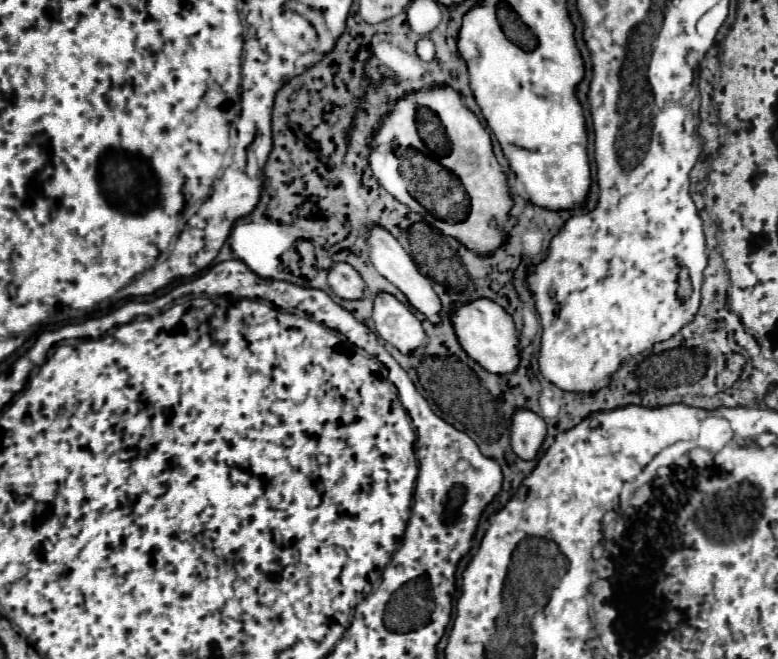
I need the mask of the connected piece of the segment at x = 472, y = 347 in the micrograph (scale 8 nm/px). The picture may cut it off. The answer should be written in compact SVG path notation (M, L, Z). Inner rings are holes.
M479 299L479 301L473 301L465 307L461 307L453 315L453 323L455 323L455 333L459 337L461 347L483 369L487 369L493 375L509 375L519 369L519 361L521 361L519 333L515 329L511 315L503 307L495 305L495 301Z

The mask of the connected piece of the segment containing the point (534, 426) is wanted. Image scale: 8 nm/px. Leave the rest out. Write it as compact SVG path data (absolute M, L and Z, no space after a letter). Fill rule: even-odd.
M521 409L511 419L511 447L517 453L517 457L533 461L539 455L545 437L547 437L547 425L533 411Z

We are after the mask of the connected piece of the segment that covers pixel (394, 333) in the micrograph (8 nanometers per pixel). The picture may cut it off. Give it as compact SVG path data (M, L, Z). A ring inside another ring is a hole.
M379 293L379 297L375 297L373 321L379 337L397 347L403 355L411 355L425 345L427 335L421 321L389 293Z

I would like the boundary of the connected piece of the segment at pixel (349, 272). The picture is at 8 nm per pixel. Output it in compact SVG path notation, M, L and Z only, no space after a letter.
M347 263L333 265L333 269L329 271L329 285L335 295L347 301L357 301L365 295L365 283L361 275Z

